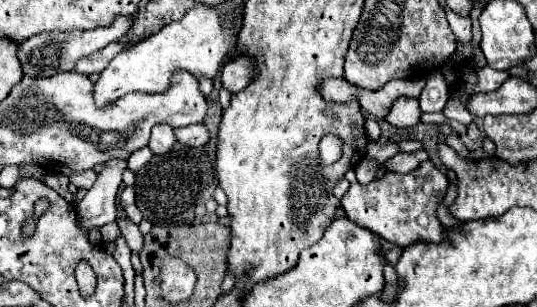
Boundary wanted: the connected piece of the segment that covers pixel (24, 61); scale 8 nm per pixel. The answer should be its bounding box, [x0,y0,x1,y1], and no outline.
[17,16,129,78]

